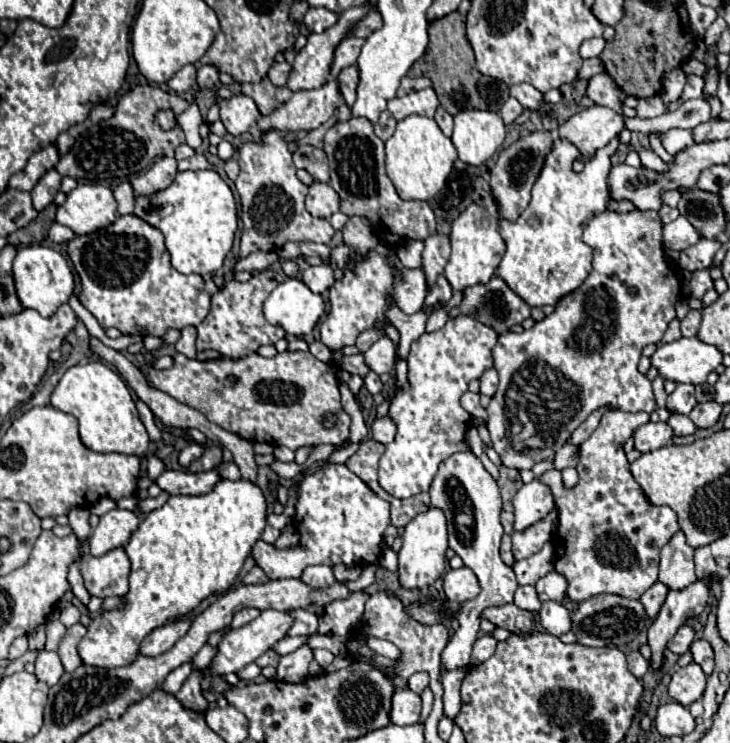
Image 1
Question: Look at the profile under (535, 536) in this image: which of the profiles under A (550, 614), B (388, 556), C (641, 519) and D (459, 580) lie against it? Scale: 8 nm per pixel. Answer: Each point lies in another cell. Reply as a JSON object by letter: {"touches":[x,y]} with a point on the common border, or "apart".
{"A":"apart","B":"apart","C":{"touches":[556,523]},"D":"apart"}

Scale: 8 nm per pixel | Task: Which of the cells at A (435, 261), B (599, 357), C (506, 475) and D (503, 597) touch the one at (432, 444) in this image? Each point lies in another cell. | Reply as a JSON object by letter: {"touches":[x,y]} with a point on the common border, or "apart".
{"A":"apart","B":{"touches":[492,349]},"C":"apart","D":{"touches":[443,462]}}

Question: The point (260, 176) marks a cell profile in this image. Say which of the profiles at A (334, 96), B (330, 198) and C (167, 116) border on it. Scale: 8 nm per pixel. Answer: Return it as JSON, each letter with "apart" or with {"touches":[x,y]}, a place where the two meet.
{"A":{"touches":[273,128]},"B":{"touches":[309,211]},"C":"apart"}

